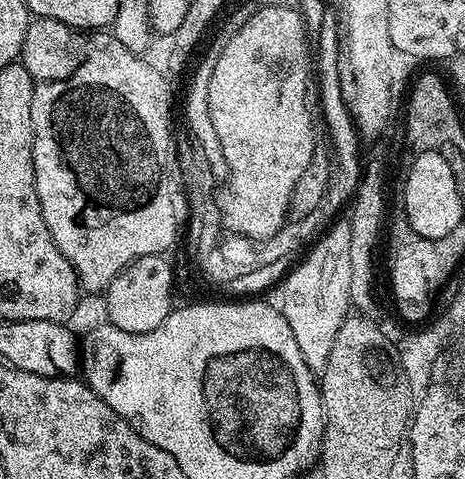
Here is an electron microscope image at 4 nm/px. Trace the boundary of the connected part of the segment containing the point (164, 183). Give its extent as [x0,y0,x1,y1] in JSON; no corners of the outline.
[20,17,188,291]

